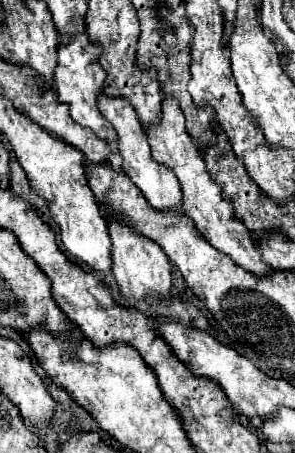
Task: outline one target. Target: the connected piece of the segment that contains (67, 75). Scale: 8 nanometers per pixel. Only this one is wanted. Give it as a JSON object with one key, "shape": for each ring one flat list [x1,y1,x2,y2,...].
{"shape":[[76,35,76,37,64,37,58,45,58,65,54,69,54,91,58,101,66,101,70,105,70,117,80,123,82,127,88,127,94,131,96,137,104,139,112,149,116,149,116,131,106,123,104,115,98,111,98,95,102,95,102,85,106,79,106,73,102,71,98,63,100,47,94,47,88,41,88,35]]}

